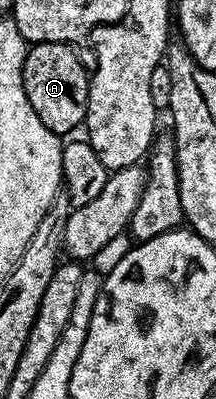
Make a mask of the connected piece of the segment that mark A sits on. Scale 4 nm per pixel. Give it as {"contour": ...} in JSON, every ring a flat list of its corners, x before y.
{"contour":[[37,42,28,49,23,65,23,87,29,104,33,104,33,112,37,112,45,128,60,136,67,136,78,126,80,129,87,117,91,79,88,67,87,70,83,67,75,50,74,45,66,42]]}

